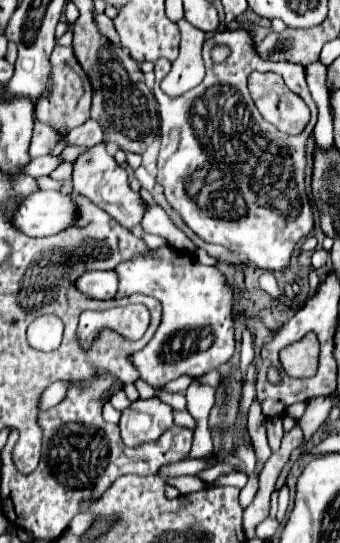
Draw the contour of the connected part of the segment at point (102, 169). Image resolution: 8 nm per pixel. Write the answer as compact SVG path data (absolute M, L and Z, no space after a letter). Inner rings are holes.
M102 143L90 147L84 155L80 155L76 159L72 181L74 181L74 189L78 193L92 199L100 209L110 213L126 229L132 229L134 225L138 225L142 221L142 217L146 213L146 201L140 197L140 193L132 193L124 167L120 167L114 161L114 157L108 155L108 151Z

